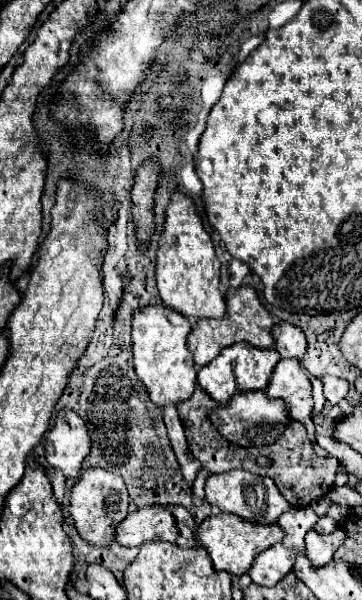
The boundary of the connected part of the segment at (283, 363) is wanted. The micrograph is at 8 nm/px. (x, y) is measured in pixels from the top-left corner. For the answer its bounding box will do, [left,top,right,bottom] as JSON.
[266,360,328,457]

